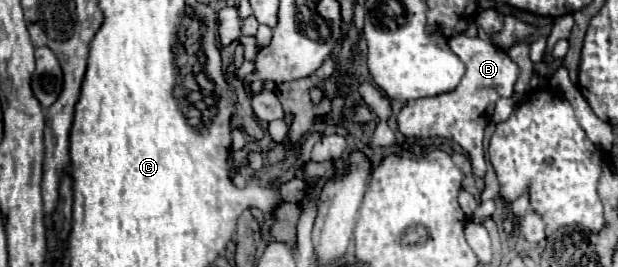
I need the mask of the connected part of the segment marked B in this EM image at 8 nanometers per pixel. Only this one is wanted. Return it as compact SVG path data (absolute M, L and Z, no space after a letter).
M457 34L449 40L451 50L467 64L467 72L455 88L455 92L447 92L443 96L433 96L433 98L423 98L423 100L413 100L407 102L399 116L399 132L405 138L449 138L457 142L471 158L473 162L473 174L477 178L485 178L487 166L483 158L483 130L489 124L489 118L493 114L495 102L505 96L513 96L513 84L519 76L517 64L501 50L495 48L491 42L479 42L479 38L469 38L465 34Z

